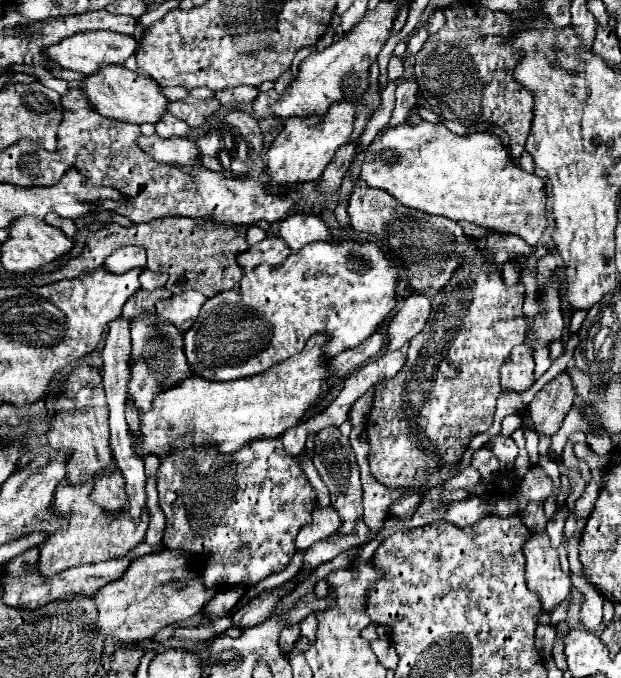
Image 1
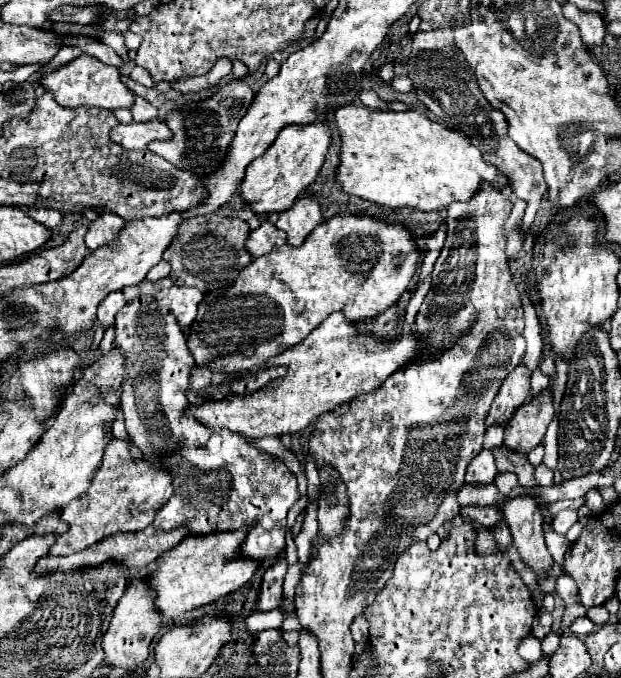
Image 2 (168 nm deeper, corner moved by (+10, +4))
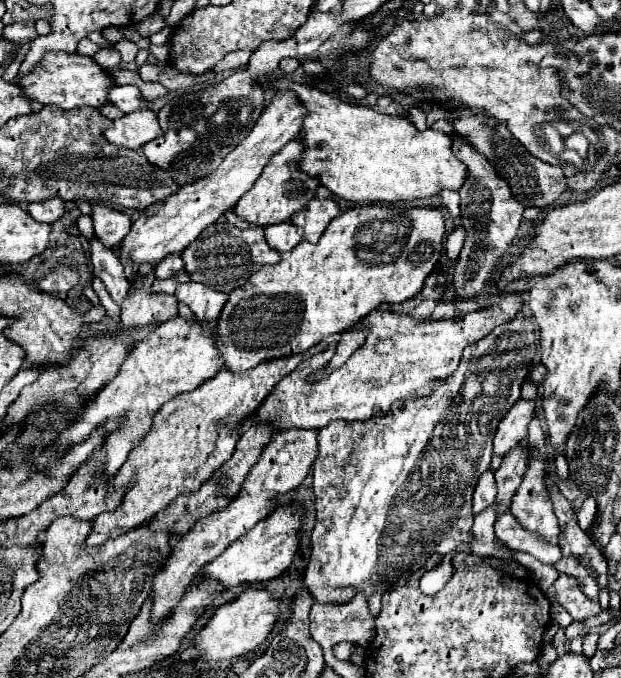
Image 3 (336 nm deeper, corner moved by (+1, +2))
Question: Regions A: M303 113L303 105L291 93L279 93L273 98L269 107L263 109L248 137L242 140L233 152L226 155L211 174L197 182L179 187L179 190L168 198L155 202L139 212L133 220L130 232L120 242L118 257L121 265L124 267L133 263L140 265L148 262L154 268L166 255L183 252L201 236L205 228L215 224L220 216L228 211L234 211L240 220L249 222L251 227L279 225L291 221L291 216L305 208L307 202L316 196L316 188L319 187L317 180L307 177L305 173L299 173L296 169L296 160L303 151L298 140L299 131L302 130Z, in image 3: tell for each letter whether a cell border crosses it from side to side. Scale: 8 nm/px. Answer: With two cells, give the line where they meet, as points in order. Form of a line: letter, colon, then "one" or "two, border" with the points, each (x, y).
A: two, border (297, 140), (291, 139), (288, 141), (263, 166), (251, 187), (233, 206), (233, 210)

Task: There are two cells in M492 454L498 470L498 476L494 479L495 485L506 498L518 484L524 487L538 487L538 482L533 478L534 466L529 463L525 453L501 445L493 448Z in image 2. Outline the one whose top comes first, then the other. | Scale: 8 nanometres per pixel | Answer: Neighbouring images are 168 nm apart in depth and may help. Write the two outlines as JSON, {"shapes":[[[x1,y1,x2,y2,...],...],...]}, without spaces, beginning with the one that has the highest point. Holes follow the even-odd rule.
{"shapes":[[[501,445,498,448,493,448,492,454,498,473,513,471,517,474,520,486,538,487,538,482,533,478,534,466,529,463,525,453]],[[513,471,498,473,498,476,495,477,494,481,497,489,502,492,502,495,505,495,506,498,509,497,512,488,519,484,517,474]]]}

